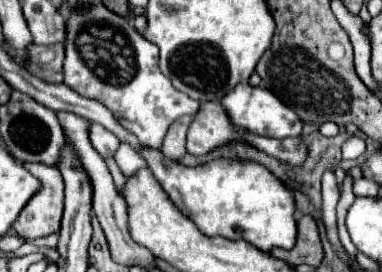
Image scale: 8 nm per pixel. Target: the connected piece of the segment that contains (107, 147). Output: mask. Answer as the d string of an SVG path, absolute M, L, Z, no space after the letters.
M90 123L88 127L88 137L90 137L90 143L92 147L102 155L102 157L112 157L114 151L118 149L120 141L114 133L110 133L108 129L96 125L96 123Z

